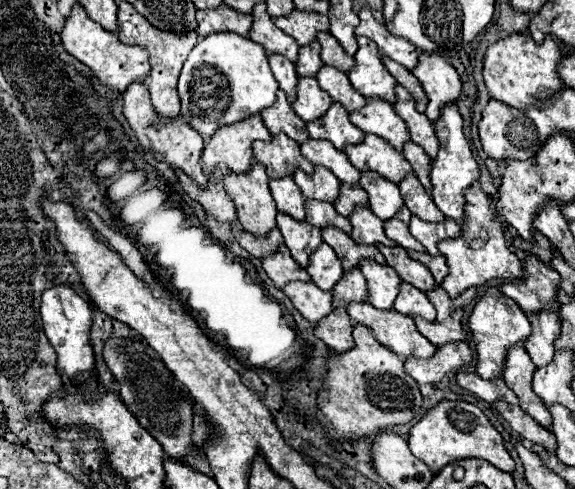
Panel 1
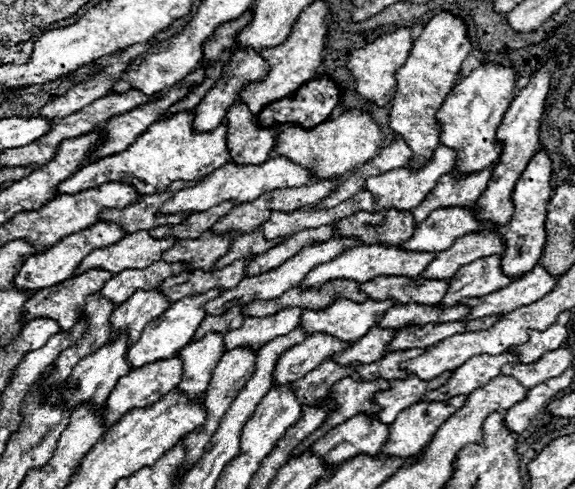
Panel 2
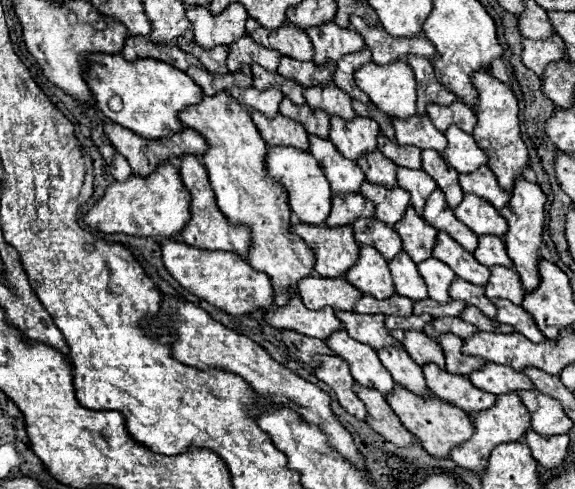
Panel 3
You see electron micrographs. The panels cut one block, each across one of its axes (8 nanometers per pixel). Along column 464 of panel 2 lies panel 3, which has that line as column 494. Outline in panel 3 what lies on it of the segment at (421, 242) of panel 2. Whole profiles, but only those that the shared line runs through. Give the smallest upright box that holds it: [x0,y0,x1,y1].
[454,194,506,236]

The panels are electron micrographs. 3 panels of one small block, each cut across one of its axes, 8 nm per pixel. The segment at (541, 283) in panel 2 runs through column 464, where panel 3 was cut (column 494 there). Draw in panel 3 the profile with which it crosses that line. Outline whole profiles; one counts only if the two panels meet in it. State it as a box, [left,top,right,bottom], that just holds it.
[494,298,544,342]

